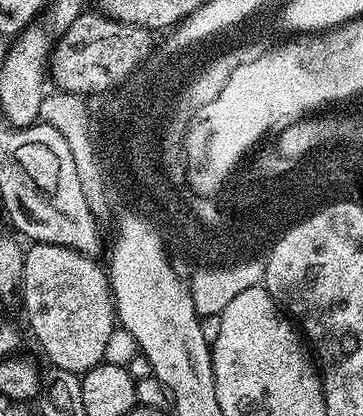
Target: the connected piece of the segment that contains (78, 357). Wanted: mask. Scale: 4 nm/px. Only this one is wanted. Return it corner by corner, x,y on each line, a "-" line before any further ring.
29,244
24,255
23,297
28,325
55,368
83,375
107,358
118,318
112,286
99,260
61,245

